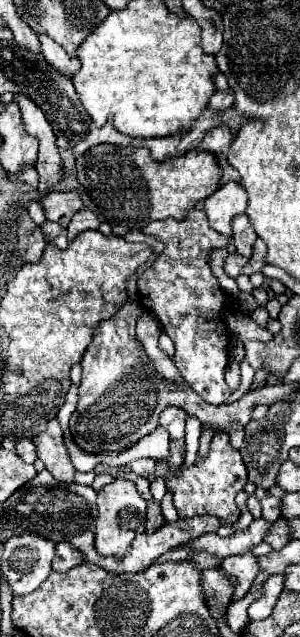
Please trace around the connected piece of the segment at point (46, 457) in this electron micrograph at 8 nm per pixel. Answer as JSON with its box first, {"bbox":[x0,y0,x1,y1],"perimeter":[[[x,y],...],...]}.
{"bbox":[33,420,75,482],"perimeter":[[[51,420],[47,424],[47,432],[41,436],[33,438],[35,446],[37,446],[37,456],[45,462],[47,470],[55,476],[55,480],[59,482],[73,482],[75,476],[75,468],[71,464],[69,452],[65,448],[63,436],[61,436],[61,426],[57,420]]]}

